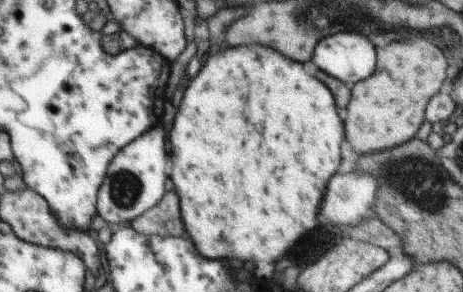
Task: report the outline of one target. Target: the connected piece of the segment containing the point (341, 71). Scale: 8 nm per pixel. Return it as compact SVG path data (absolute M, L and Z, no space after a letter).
M361 32L329 34L316 43L313 63L331 77L353 86L373 75L378 43Z

